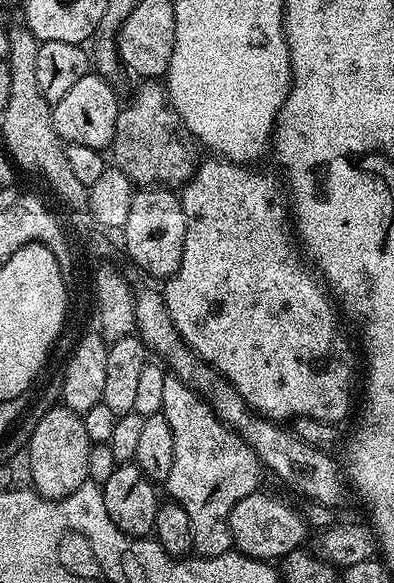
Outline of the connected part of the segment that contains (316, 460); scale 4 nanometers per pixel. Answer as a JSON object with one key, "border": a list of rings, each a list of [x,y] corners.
{"border":[[[214,378],[214,383],[205,383],[199,387],[200,394],[208,397],[214,414],[226,427],[237,432],[245,443],[261,460],[262,468],[275,475],[281,482],[286,483],[291,490],[314,504],[321,504],[327,508],[336,508],[336,503],[345,499],[345,487],[341,484],[339,463],[331,459],[327,452],[312,447],[305,439],[292,435],[289,431],[280,431],[276,422],[270,421],[256,413],[251,413],[237,388],[226,383],[224,379]]]}

